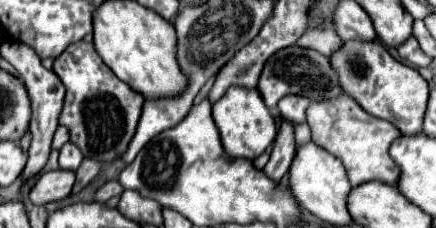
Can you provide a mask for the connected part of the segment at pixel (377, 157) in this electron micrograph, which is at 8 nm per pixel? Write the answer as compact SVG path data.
M343 94L335 100L311 102L307 108L307 124L311 126L313 142L341 160L347 170L347 178L353 186L359 186L369 180L379 180L391 186L397 184L399 168L395 168L395 162L389 156L389 146L393 140L399 138L401 132L391 122L363 112L363 108L355 104L355 100Z

